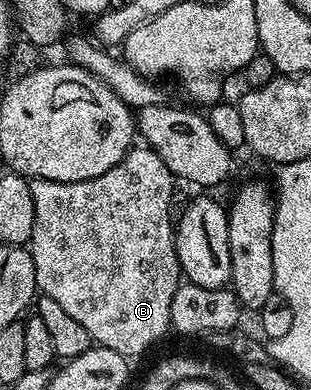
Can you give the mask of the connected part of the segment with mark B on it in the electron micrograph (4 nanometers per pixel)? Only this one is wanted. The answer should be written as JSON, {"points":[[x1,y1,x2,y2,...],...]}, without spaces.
{"points":[[136,145,123,157,116,166,109,168,105,176,97,176,93,180,84,182,54,182,44,178,30,179,33,192,33,236,29,243,29,249,36,268,36,284,46,297,57,300,73,320,77,320,89,332,92,343,96,346,104,346,113,352,124,356,131,354,143,354,163,333,171,330,171,317,169,308,173,308,173,296,181,285,181,271,177,252,175,251,175,232,173,229,173,214,171,218,171,193,177,187,176,179,172,178,169,168,165,168,165,160,157,156,146,145]]}

